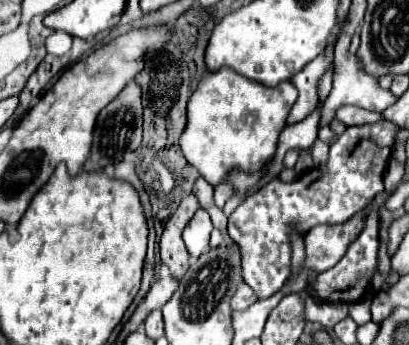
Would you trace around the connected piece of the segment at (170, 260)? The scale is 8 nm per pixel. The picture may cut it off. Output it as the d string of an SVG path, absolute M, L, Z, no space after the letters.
M193 191L189 197L185 197L181 201L175 215L167 221L161 241L159 241L161 261L171 269L171 275L175 279L181 279L185 275L185 271L189 269L189 251L185 249L181 233L197 209L199 209L199 201Z

